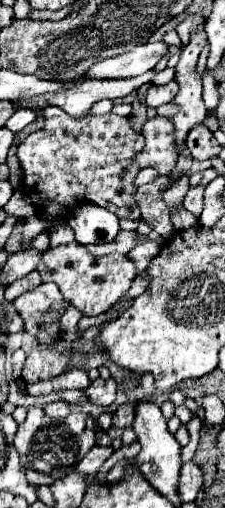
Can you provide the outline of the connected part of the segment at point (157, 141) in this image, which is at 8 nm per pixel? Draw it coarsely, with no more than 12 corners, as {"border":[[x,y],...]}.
{"border":[[163,116],[147,120],[141,168],[169,174],[177,162],[173,126]]}

